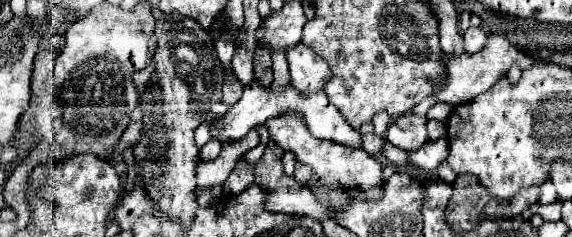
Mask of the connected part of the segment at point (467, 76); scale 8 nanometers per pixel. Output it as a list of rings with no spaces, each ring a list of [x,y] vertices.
[[[491,34],[487,38],[487,44],[483,46],[483,50],[479,50],[477,54],[461,54],[459,58],[445,56],[445,66],[447,66],[449,78],[443,82],[443,86],[439,90],[435,90],[435,96],[441,102],[449,102],[449,104],[453,104],[457,100],[473,100],[475,96],[479,96],[485,90],[489,90],[489,86],[493,86],[497,80],[507,76],[507,72],[509,72],[509,68],[513,64],[517,64],[521,70],[527,70],[527,68],[531,68],[533,64],[539,64],[539,62],[541,60],[533,60],[533,58],[521,54],[503,36]]]

